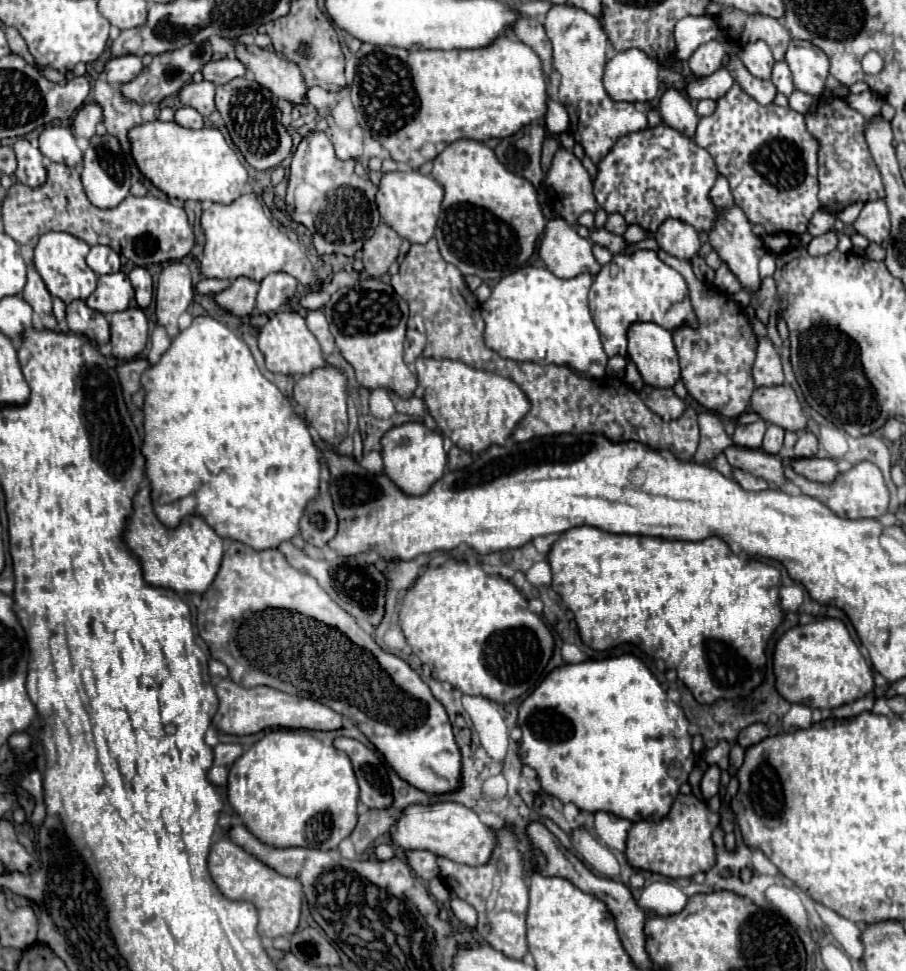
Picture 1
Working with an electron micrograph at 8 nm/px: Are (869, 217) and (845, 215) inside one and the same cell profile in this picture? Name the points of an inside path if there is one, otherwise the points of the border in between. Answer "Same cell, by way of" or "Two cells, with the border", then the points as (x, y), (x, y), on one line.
Two cells, with the border (850, 227), (856, 221), (856, 218), (858, 218), (858, 216), (860, 215), (860, 212), (863, 208), (863, 203)

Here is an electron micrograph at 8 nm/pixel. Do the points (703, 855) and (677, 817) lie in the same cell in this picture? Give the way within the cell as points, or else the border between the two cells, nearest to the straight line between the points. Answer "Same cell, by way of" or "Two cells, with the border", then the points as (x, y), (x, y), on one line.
Same cell, by way of (692, 836)

